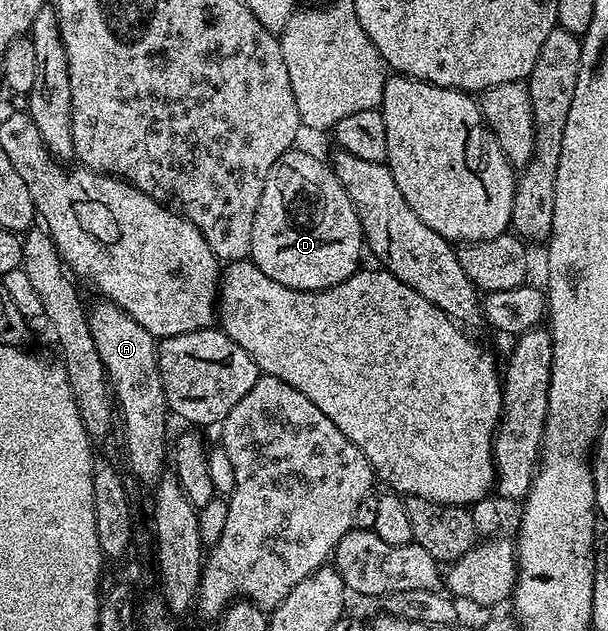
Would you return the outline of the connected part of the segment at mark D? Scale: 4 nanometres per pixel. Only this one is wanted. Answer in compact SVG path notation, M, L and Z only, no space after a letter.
M292 148L288 152L284 152L284 156L280 156L280 160L276 160L276 164L272 164L272 172L268 172L268 180L264 184L260 204L256 208L256 220L252 224L252 244L250 245L249 261L255 262L260 268L260 272L264 272L264 276L272 276L272 280L276 280L276 284L284 284L293 290L323 290L348 280L348 276L352 276L359 270L361 262L358 261L361 260L362 254L364 255L362 225L356 216L356 208L352 204L348 192L344 192L344 188L334 174L333 169L327 163L325 166L316 155L298 149Z

